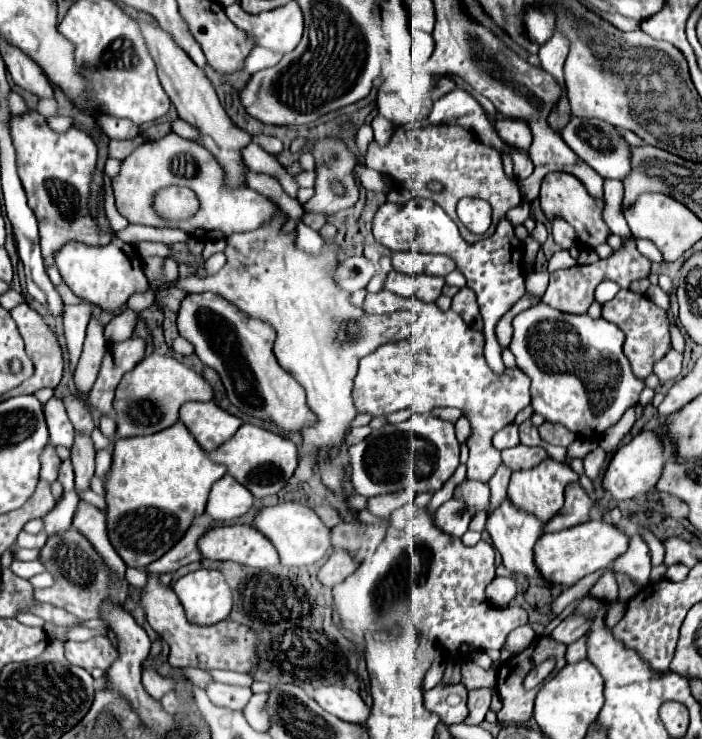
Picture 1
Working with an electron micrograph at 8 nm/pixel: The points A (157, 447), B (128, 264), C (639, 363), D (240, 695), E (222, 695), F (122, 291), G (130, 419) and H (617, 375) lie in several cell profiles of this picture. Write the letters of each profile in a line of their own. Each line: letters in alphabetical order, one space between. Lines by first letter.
A
B F
C
D E
G
H

